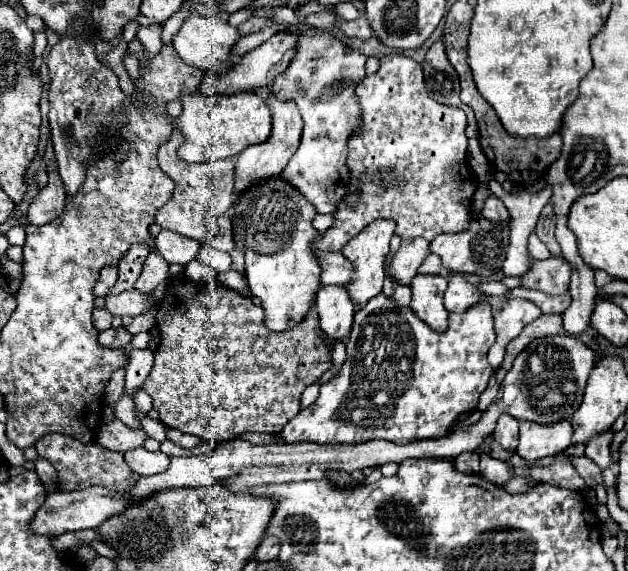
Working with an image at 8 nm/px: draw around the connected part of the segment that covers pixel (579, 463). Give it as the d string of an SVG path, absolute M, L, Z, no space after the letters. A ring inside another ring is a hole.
M580 456L580 458L572 458L572 464L576 468L576 472L586 480L586 486L596 486L596 484L604 484L602 480L602 470L598 468L598 464L594 464L590 458Z

